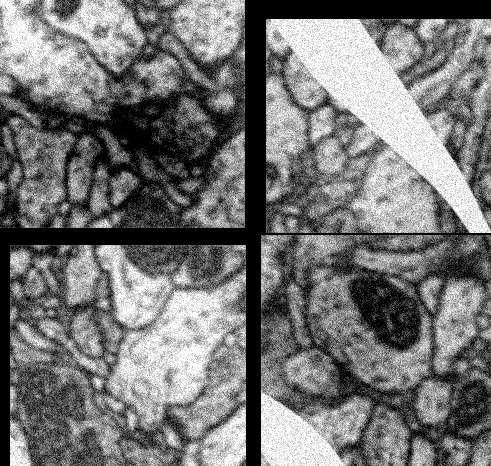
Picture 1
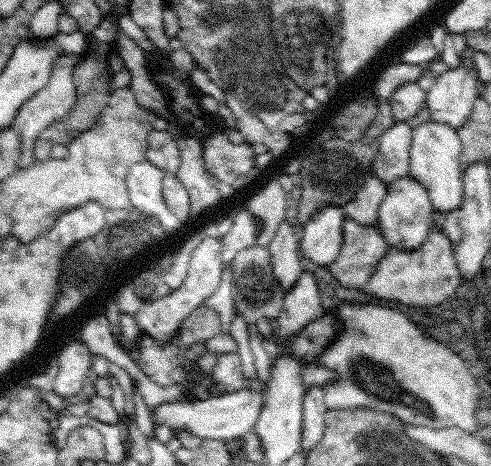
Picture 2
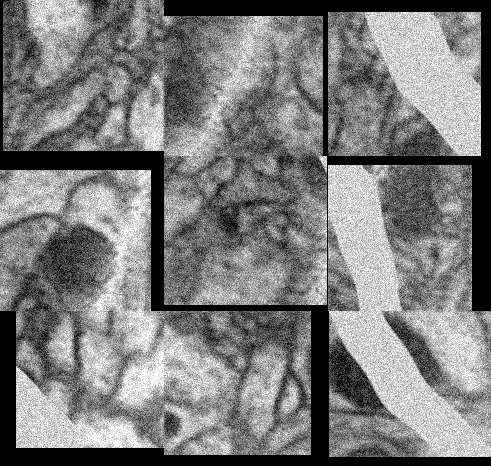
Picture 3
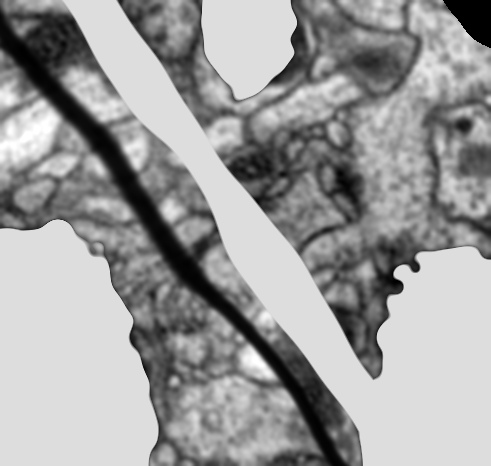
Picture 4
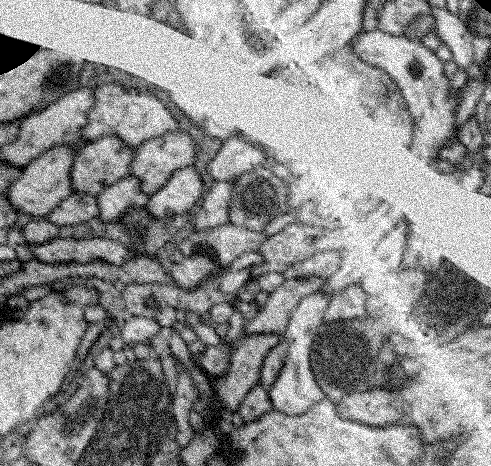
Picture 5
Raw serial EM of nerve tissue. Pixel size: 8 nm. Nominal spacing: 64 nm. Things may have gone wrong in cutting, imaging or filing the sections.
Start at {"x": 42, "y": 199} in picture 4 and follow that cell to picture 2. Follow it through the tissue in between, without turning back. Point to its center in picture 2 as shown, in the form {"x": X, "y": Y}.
{"x": 408, "y": 101}

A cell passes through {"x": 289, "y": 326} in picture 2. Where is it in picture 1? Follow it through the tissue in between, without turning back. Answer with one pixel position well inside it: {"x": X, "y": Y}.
{"x": 431, "y": 400}

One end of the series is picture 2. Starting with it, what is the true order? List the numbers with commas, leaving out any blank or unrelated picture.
2, 5, 3, 1, 4

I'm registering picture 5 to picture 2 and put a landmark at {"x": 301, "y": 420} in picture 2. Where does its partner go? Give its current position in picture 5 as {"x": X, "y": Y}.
{"x": 322, "y": 7}

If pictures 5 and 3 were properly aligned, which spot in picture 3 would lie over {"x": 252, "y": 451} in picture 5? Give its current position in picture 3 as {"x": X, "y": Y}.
{"x": 257, "y": 271}

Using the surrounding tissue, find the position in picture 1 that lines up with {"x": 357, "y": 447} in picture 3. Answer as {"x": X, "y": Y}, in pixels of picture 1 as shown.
{"x": 384, "y": 239}

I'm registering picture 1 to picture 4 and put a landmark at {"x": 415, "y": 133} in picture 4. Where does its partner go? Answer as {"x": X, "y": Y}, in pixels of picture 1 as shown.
{"x": 47, "y": 34}

